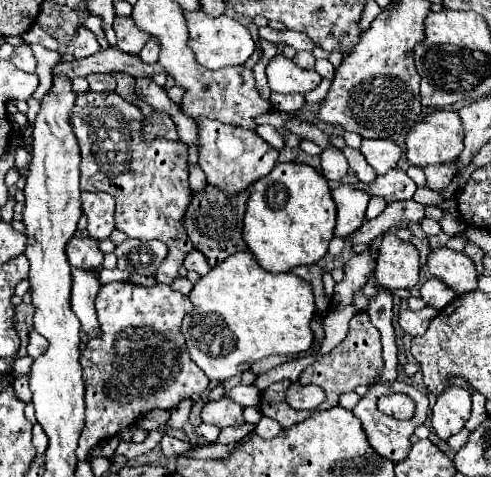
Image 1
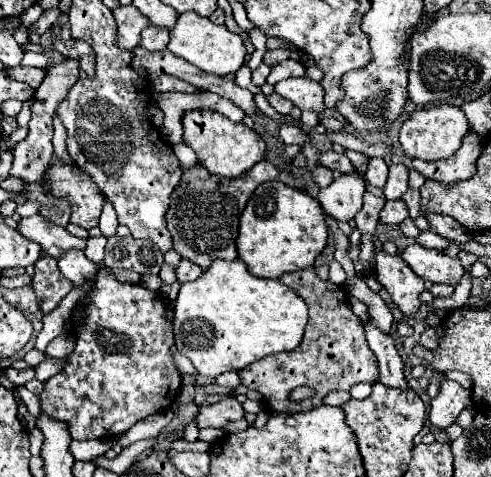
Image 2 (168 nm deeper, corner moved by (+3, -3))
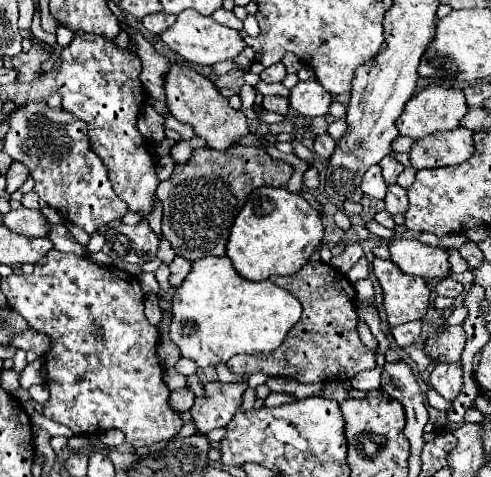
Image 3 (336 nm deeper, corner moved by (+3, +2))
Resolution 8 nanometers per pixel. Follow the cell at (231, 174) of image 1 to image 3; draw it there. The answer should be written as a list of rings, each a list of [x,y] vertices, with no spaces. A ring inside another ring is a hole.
[[[171,65],[171,71],[165,77],[165,95],[167,95],[167,107],[169,107],[171,115],[181,123],[191,125],[195,135],[205,139],[207,147],[211,147],[211,149],[227,151],[233,145],[237,145],[241,137],[249,135],[247,117],[241,111],[231,109],[227,99],[215,89],[213,81],[195,73],[193,69],[187,69],[181,65]]]

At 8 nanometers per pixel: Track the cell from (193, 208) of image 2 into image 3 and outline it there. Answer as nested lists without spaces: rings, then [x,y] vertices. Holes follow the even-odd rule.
[[[239,145],[233,147],[231,151],[211,151],[209,147],[193,149],[191,161],[187,165],[175,165],[171,177],[167,181],[161,181],[157,187],[157,197],[163,203],[163,235],[171,243],[175,253],[189,261],[197,261],[207,255],[225,255],[233,221],[243,209],[247,195],[261,185],[283,187],[287,185],[291,175],[293,175],[293,167],[289,163],[277,161],[269,157],[265,151],[255,147]]]

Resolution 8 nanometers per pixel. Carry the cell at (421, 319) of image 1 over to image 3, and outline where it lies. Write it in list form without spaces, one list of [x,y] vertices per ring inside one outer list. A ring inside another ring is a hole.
[[[411,321],[411,323],[403,323],[403,325],[397,325],[397,327],[391,327],[391,335],[395,337],[399,347],[413,345],[421,335],[421,321]]]

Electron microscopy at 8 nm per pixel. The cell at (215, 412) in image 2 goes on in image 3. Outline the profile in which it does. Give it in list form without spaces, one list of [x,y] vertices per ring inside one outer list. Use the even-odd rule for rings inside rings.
[[[245,381],[239,383],[207,383],[205,397],[195,399],[191,407],[197,431],[207,435],[215,427],[225,427],[241,407],[241,395],[247,389]]]

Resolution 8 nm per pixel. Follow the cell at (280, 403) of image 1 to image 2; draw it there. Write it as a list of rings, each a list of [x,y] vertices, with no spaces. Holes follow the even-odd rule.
[[[313,268],[283,274],[279,282],[295,290],[309,306],[309,322],[303,334],[303,344],[299,344],[295,352],[279,352],[239,370],[237,374],[241,376],[241,384],[251,390],[259,390],[269,412],[295,414],[321,406],[323,396],[331,390],[351,390],[357,382],[377,382],[377,360],[369,350],[361,322],[349,308],[347,290],[329,280],[321,280]],[[299,386],[313,388],[313,398],[293,402],[289,394]]]

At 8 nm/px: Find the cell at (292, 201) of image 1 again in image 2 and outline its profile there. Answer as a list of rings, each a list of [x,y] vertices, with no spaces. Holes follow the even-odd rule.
[[[265,182],[261,184],[249,198],[239,224],[239,236],[237,236],[237,254],[239,260],[245,262],[247,270],[257,278],[279,278],[285,272],[297,272],[307,266],[313,266],[315,258],[323,252],[327,246],[327,224],[323,220],[321,204],[311,198],[309,194],[291,188],[283,182]]]

